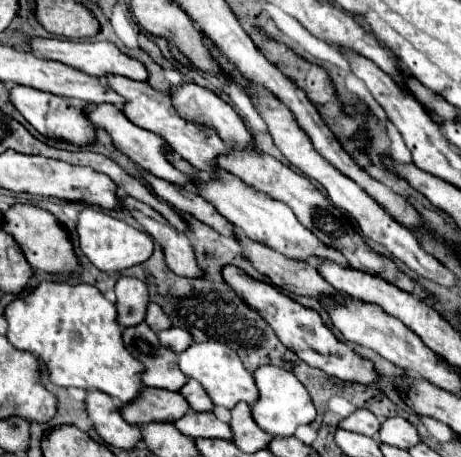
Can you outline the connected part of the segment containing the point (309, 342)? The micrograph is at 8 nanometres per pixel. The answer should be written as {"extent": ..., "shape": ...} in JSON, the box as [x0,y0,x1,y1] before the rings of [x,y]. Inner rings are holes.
{"extent":[221,265,375,383],"shape":[[[227,265],[225,269],[221,269],[221,275],[225,277],[225,283],[257,313],[261,313],[261,317],[269,323],[269,327],[277,333],[279,341],[291,349],[299,359],[303,359],[307,365],[317,367],[321,371],[325,371],[327,375],[339,377],[341,381],[355,381],[355,383],[375,383],[375,371],[373,365],[365,359],[361,359],[357,353],[353,353],[347,345],[339,343],[335,339],[335,335],[325,327],[325,323],[321,321],[319,313],[313,309],[307,309],[303,305],[299,305],[297,301],[293,301],[291,297],[287,297],[281,289],[277,289],[271,283],[265,281],[257,281],[253,277],[249,277],[245,271],[241,271],[239,267]]]}

